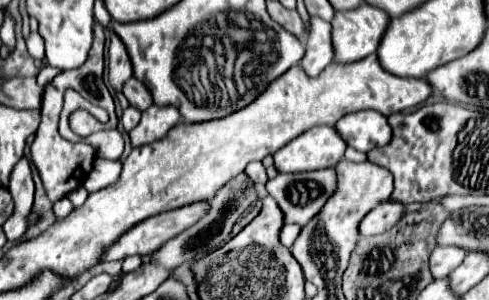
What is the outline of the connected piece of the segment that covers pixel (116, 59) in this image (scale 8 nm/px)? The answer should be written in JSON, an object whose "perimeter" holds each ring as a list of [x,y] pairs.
{"perimeter":[[[111,33],[109,43],[109,83],[119,93],[123,89],[123,83],[133,75],[129,55],[125,51],[125,45]]]}

